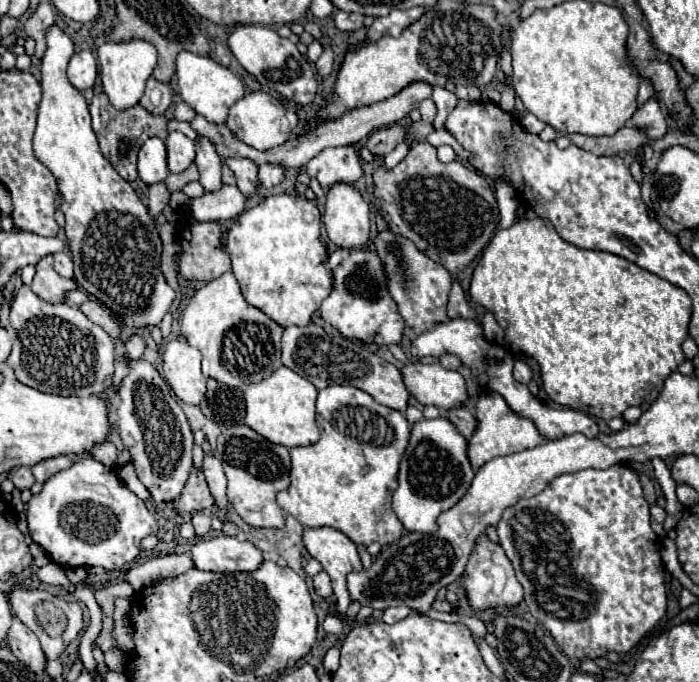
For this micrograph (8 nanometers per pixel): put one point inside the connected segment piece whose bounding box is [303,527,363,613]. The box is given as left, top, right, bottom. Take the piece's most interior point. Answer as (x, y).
(338, 554)

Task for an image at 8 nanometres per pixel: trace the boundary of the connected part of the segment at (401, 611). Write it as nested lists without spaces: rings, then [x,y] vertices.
[[[405,605],[389,607],[389,609],[385,609],[385,613],[383,613],[383,621],[385,621],[385,623],[389,623],[389,625],[393,625],[393,623],[397,623],[397,621],[405,619],[409,613],[411,613],[411,609],[409,609],[409,607],[405,607]]]

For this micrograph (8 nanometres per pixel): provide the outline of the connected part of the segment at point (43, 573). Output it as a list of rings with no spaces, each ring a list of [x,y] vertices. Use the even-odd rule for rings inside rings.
[[[49,563],[45,567],[39,567],[37,569],[37,579],[41,583],[47,583],[47,585],[61,585],[61,587],[69,587],[69,579],[65,575],[65,571],[61,567],[57,567],[55,563]]]

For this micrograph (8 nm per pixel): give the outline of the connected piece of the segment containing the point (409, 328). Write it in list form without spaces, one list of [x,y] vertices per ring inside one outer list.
[[[389,229],[377,233],[375,251],[379,253],[379,257],[385,265],[385,271],[389,277],[389,293],[397,301],[399,313],[405,319],[405,337],[407,339],[413,339],[419,333],[433,329],[435,323],[449,319],[445,313],[445,307],[447,307],[447,297],[449,297],[451,285],[453,285],[453,277],[443,265],[431,261],[409,239],[395,235]]]

